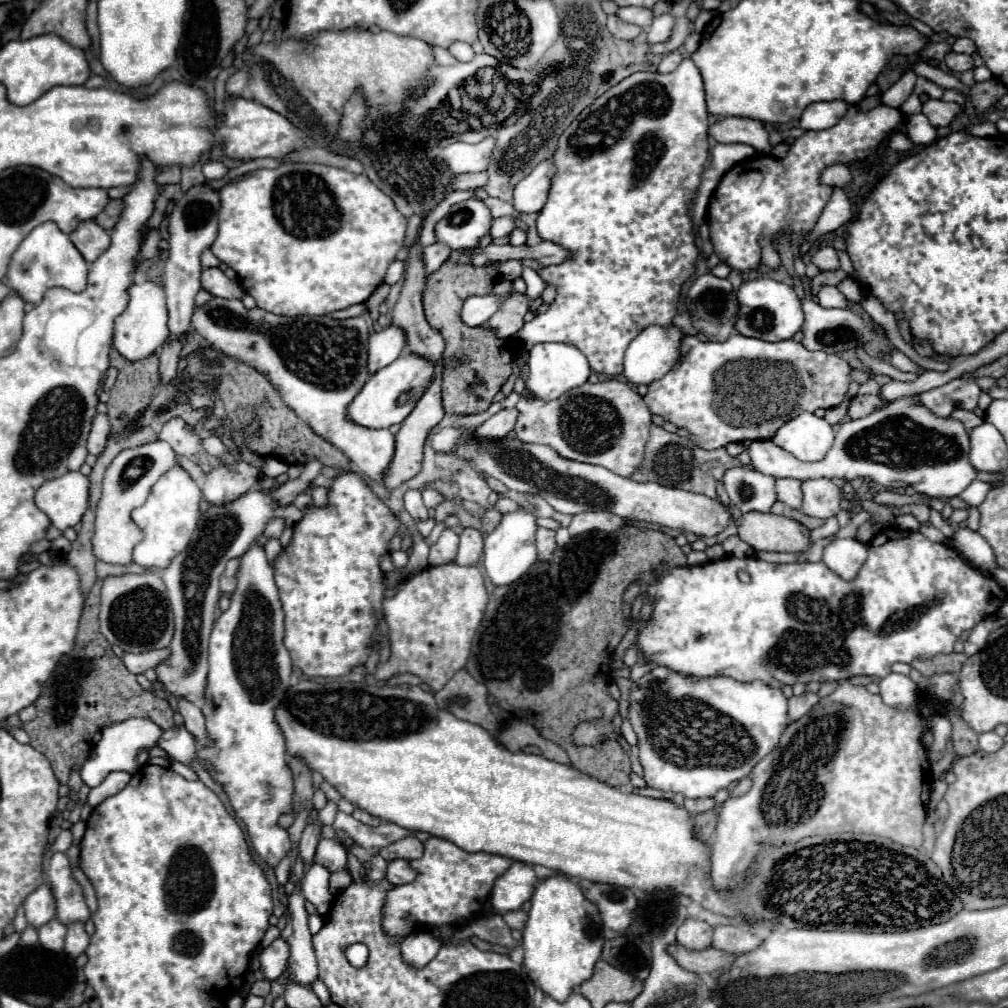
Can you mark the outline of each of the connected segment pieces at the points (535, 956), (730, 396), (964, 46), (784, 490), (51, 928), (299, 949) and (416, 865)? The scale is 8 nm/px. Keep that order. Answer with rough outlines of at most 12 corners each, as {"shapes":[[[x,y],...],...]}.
{"shapes":[[[564,876],[536,884],[524,970],[562,1002],[590,980],[602,920]],[[684,336],[652,414],[706,450],[838,406],[850,366],[794,340]],[[958,38],[954,52],[974,54],[976,44],[970,38]],[[778,478],[774,490],[782,504],[800,510],[802,490],[794,478]],[[56,918],[38,928],[44,950],[62,952],[66,926]],[[296,884],[282,938],[302,984],[318,978],[304,896]],[[430,836],[382,930],[466,926],[512,860]]]}

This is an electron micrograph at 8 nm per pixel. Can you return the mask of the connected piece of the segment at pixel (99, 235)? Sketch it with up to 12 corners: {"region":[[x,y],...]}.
{"region":[[94,220],[78,224],[70,240],[86,262],[110,246]]}

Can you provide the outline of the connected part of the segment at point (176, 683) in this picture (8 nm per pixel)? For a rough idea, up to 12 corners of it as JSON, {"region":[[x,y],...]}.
{"region":[[260,488],[202,510],[160,572],[174,610],[166,694],[204,698],[208,638],[226,562],[266,524],[302,510]]}

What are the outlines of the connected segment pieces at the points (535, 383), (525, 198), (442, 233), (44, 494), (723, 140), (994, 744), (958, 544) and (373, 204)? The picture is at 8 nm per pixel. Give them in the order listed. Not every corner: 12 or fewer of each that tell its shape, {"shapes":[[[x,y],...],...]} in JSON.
{"shapes":[[[534,344],[526,388],[556,400],[590,376],[574,346]],[[552,160],[540,162],[516,184],[514,210],[540,212],[546,204]],[[482,200],[454,204],[436,240],[452,250],[474,248],[494,218]],[[80,472],[48,480],[36,506],[62,532],[88,510],[90,480]],[[724,118],[710,126],[720,144],[768,148],[768,130],[750,118]],[[996,732],[980,734],[980,750],[996,752],[1004,740]],[[960,528],[952,546],[974,568],[998,568],[990,544],[978,532]],[[250,172],[212,252],[258,308],[322,316],[384,282],[406,218],[364,174]]]}

